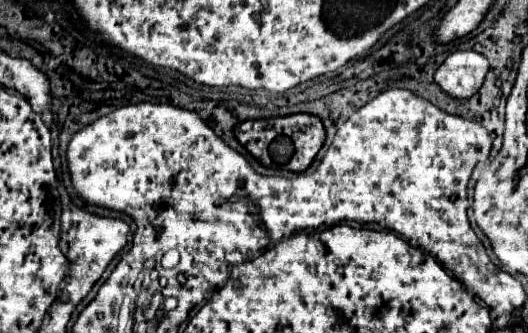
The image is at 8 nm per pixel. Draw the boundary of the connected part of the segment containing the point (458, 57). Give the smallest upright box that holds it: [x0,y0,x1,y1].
[434,50,488,98]

